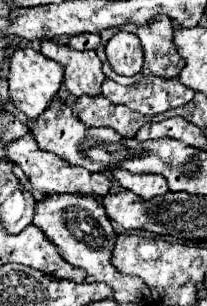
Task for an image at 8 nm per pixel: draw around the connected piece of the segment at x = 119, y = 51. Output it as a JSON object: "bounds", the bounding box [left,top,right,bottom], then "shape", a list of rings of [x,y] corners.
{"bounds":[107,32,143,76],"shape":[[[117,32],[107,42],[107,60],[117,74],[135,76],[143,66],[141,42],[131,32]]]}

